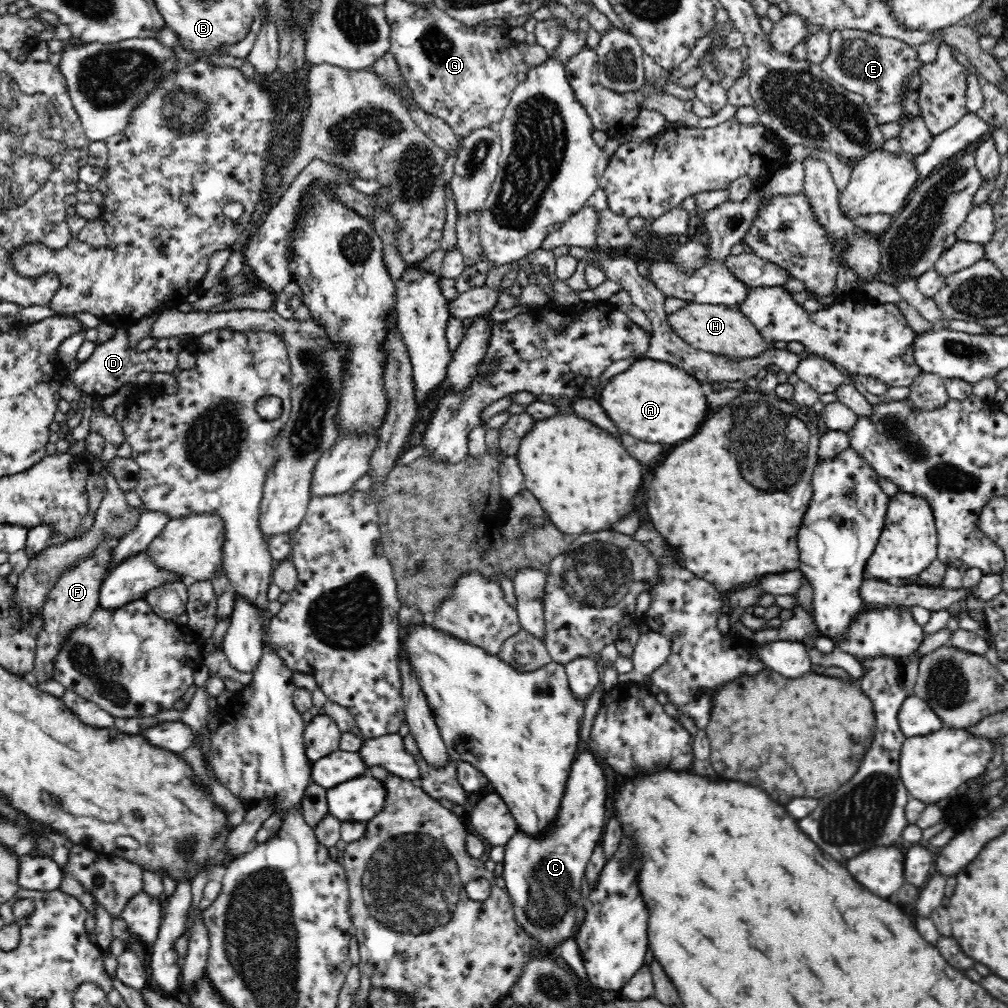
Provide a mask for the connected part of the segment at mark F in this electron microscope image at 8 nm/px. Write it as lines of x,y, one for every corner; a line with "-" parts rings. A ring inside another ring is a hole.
107,536
100,545
97,545
92,556
86,556
86,558
78,560
76,566
66,568
66,572
62,572
58,582
54,582
49,587
43,606
43,625
41,632
38,633
35,665
33,666
33,674
36,676
38,687
41,690
44,690
44,682
53,678
54,667
52,665
58,656
58,650
66,642
68,634
74,628
86,624
91,614
98,608
100,587
108,572
112,570
112,566
109,564
111,551
118,544
120,544
118,536

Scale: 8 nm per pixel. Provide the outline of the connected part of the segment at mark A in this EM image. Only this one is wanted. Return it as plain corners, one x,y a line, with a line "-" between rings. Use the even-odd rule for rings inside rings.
647,357
633,360
626,371
610,378
601,392
597,401
622,432
654,444
676,444
694,436
711,413
702,384
694,376

